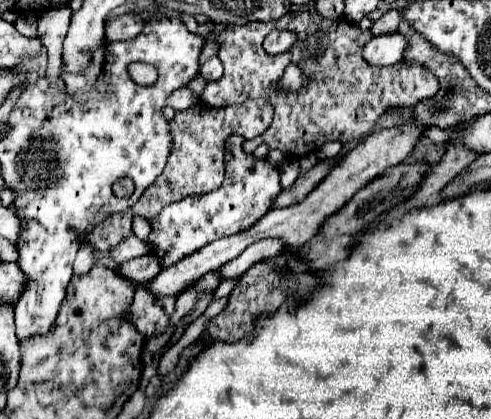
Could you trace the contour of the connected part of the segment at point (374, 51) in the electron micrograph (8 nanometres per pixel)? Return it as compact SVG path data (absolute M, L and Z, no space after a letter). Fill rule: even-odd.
M391 34L391 36L375 36L367 42L363 48L363 56L367 62L377 66L389 66L403 60L405 52L405 36L403 34Z

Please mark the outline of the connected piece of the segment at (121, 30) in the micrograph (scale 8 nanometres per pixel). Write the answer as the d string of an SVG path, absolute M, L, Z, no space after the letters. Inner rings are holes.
M123 14L107 20L107 40L133 40L143 30L143 18L139 14Z

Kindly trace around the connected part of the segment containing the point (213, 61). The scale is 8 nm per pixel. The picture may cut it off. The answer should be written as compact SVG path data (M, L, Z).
M217 56L209 58L203 66L201 66L201 76L207 80L207 82L213 82L213 80L219 80L223 74L223 66L219 62Z

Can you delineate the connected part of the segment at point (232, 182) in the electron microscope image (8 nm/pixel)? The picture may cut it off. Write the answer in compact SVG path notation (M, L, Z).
M233 134L227 138L225 146L225 180L223 184L203 196L187 196L175 204L165 206L151 222L151 234L147 236L147 244L153 248L153 254L161 260L161 266L167 268L181 258L193 254L195 250L207 246L213 240L249 230L263 214L271 210L271 198L279 194L279 170L271 166L267 160L259 160L251 154L243 152L245 138Z

